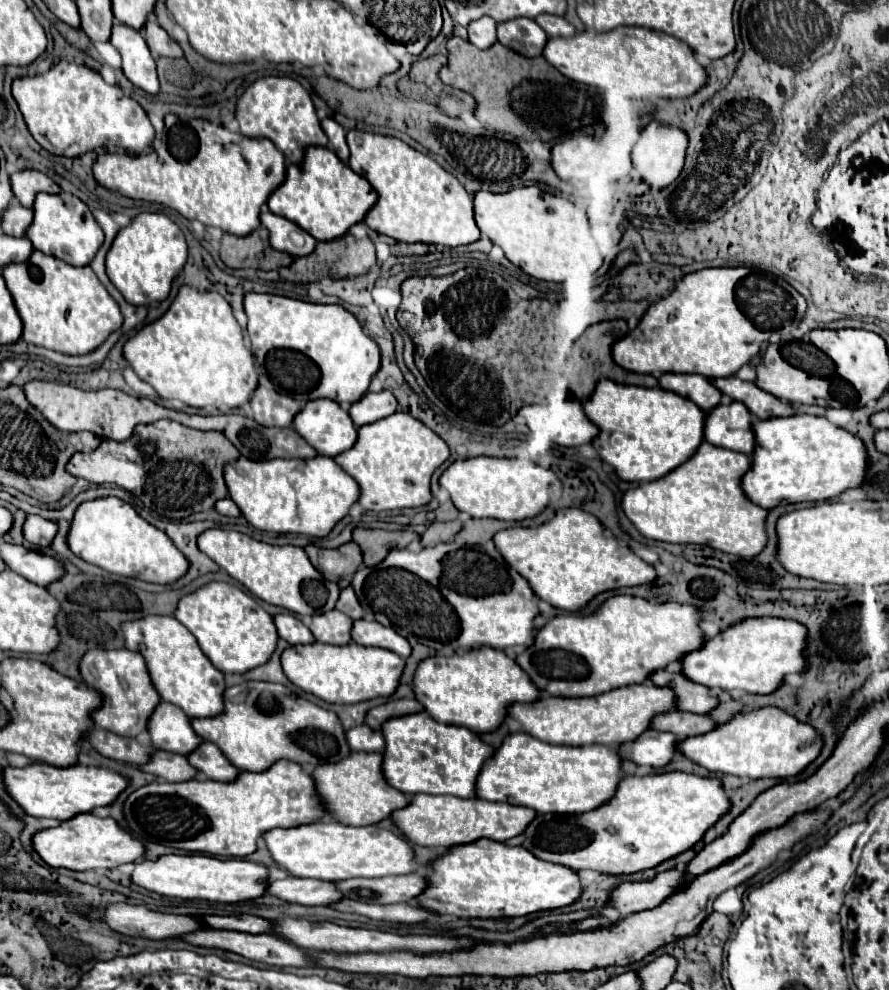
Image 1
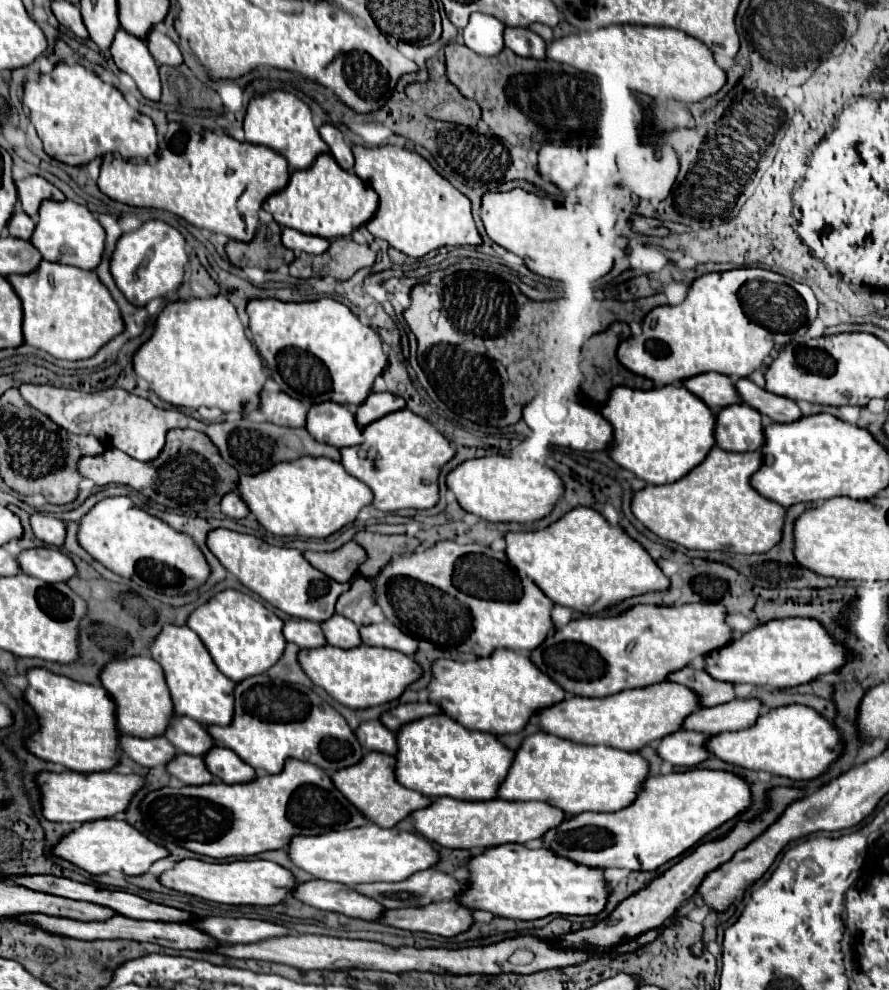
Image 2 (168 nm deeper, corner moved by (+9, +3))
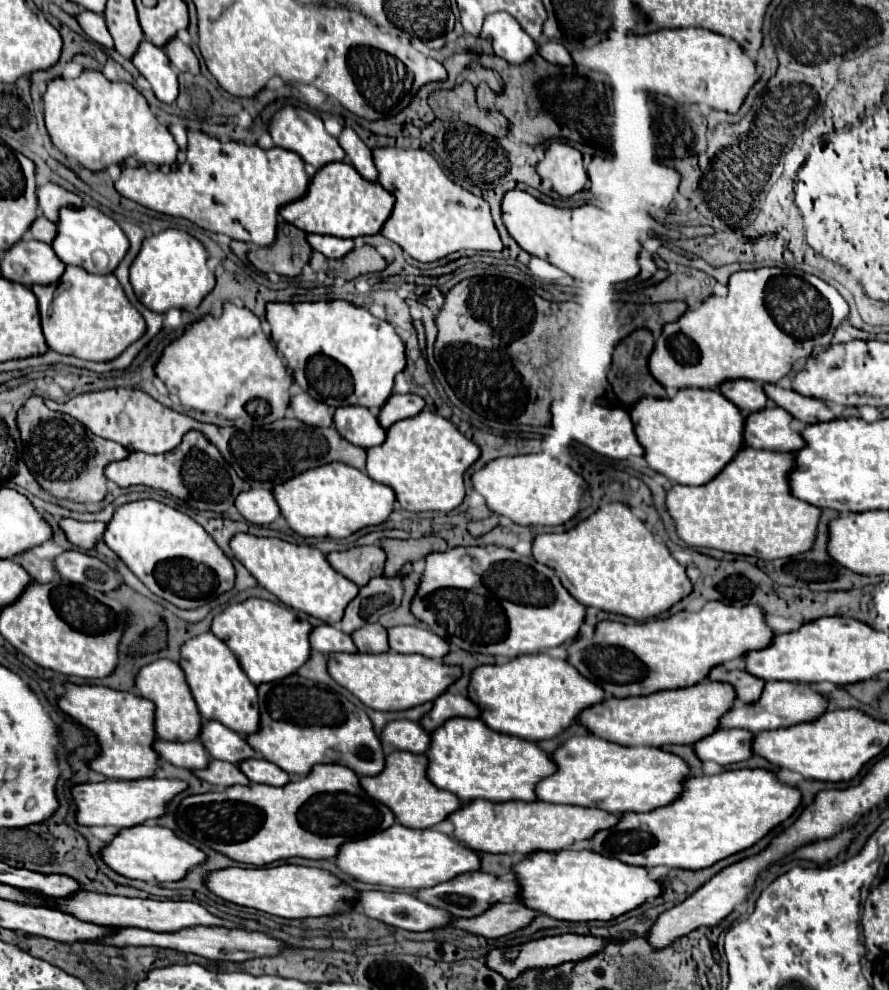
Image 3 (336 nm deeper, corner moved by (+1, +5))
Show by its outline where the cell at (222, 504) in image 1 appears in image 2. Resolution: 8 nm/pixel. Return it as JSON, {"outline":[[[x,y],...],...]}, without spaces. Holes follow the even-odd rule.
{"outline":[[[230,492],[230,494],[226,494],[224,498],[222,498],[222,512],[228,516],[228,518],[236,518],[236,520],[240,520],[240,518],[246,518],[248,514],[250,514],[250,508],[246,506],[246,502],[240,498],[240,494],[238,492]]]}

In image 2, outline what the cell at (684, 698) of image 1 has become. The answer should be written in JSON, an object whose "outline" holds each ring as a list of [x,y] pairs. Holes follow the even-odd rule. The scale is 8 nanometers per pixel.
{"outline":[[[686,666],[686,668],[670,674],[668,680],[684,684],[684,686],[692,688],[694,692],[698,692],[702,706],[718,706],[718,704],[726,704],[726,702],[736,700],[734,684],[714,680],[700,666]]]}

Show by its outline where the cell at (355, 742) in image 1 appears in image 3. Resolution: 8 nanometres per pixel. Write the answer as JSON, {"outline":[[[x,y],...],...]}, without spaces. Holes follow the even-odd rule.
{"outline":[[[394,720],[388,722],[382,730],[380,742],[394,746],[396,750],[406,750],[412,754],[424,754],[430,746],[430,734],[412,720]]]}

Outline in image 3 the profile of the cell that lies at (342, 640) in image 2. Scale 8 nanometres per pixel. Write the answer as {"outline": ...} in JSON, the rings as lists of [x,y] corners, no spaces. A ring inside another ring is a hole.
{"outline":[[[380,624],[362,626],[362,630],[356,630],[350,636],[352,636],[358,652],[370,652],[370,654],[388,652],[388,634],[386,634],[386,628]]]}

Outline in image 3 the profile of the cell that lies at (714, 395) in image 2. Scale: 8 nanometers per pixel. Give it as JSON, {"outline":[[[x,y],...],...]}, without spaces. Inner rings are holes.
{"outline":[[[724,380],[718,386],[720,394],[726,396],[736,408],[740,408],[746,414],[752,414],[756,410],[762,410],[768,404],[768,398],[762,390],[762,384],[756,380]]]}

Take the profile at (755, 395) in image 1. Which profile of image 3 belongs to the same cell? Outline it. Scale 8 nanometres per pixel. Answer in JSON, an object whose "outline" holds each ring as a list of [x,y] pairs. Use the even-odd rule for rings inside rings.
{"outline":[[[764,384],[766,396],[776,406],[784,408],[788,414],[792,414],[796,420],[804,424],[816,424],[816,422],[828,422],[834,418],[834,414],[824,406],[822,400],[806,398],[802,394],[796,394],[794,390],[778,388],[776,384]]]}

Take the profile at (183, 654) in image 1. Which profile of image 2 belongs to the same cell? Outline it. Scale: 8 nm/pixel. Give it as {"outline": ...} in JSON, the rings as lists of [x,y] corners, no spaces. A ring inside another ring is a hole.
{"outline":[[[166,626],[158,634],[158,640],[154,640],[154,644],[150,646],[150,652],[152,658],[164,668],[176,714],[188,716],[204,726],[228,726],[232,722],[236,684],[218,670],[196,632],[192,632],[188,626]]]}

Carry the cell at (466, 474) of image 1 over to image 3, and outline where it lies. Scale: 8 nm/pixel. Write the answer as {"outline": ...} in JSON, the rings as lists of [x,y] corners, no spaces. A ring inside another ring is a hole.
{"outline":[[[524,454],[524,456],[510,456],[510,458],[490,460],[484,468],[480,468],[478,472],[472,474],[472,486],[474,486],[476,492],[480,492],[484,496],[486,506],[494,514],[506,516],[512,522],[522,524],[522,526],[526,526],[528,522],[534,524],[534,526],[558,526],[558,524],[564,524],[566,520],[570,520],[578,512],[580,496],[588,488],[586,482],[576,472],[572,472],[572,468],[566,462],[546,458],[542,454]]]}

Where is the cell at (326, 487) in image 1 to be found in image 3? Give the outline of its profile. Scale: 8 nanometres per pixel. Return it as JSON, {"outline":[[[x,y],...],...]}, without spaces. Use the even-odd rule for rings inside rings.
{"outline":[[[342,462],[306,470],[306,474],[298,474],[282,486],[274,486],[272,494],[288,526],[296,534],[308,538],[346,538],[360,528],[384,522],[394,504],[394,492],[388,486],[374,482],[364,472],[358,472]]]}

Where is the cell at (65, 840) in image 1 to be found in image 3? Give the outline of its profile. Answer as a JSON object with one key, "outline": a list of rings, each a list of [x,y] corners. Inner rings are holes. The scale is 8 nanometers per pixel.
{"outline":[[[138,824],[126,830],[120,830],[104,848],[102,848],[102,860],[106,866],[110,866],[116,874],[122,874],[126,878],[136,878],[144,882],[176,882],[182,880],[184,874],[194,866],[200,864],[206,856],[196,846],[188,844],[186,840],[178,838],[172,830],[162,826],[148,826]]]}

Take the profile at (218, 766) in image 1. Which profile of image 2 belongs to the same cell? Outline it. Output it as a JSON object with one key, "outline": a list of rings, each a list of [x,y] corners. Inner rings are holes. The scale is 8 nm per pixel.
{"outline":[[[216,746],[210,750],[210,754],[204,756],[206,764],[210,766],[212,774],[222,782],[252,782],[256,778],[256,770],[242,762],[232,750]]]}

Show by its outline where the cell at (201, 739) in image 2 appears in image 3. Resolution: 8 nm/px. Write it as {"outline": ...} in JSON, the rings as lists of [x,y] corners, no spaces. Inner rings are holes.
{"outline":[[[216,720],[202,724],[198,740],[202,742],[202,746],[206,746],[206,752],[212,758],[218,758],[224,762],[238,764],[242,762],[242,758],[256,756],[256,752],[246,744],[244,736],[240,736],[234,730],[228,730],[224,724]]]}

